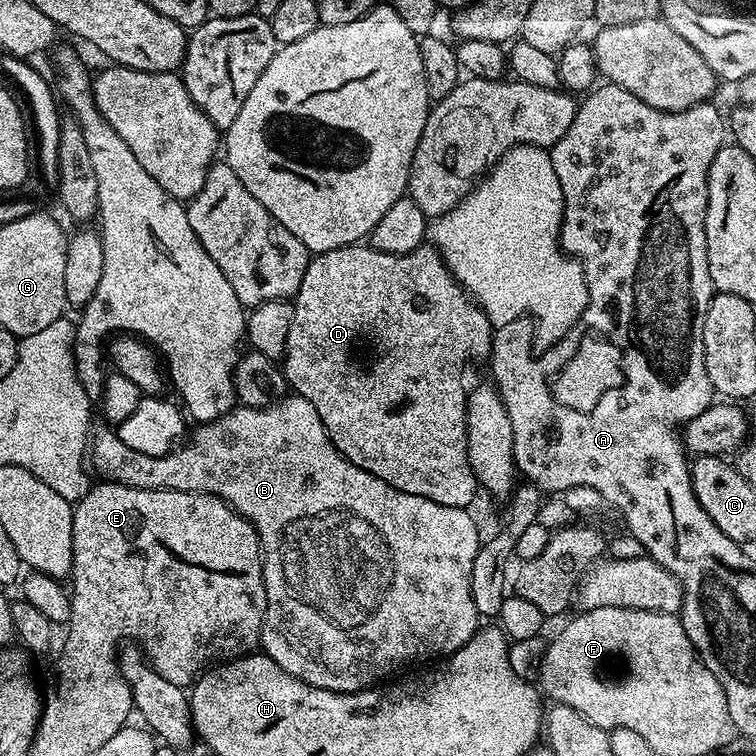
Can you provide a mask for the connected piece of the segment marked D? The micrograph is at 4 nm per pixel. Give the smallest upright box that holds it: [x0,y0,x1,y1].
[282,242,494,509]

